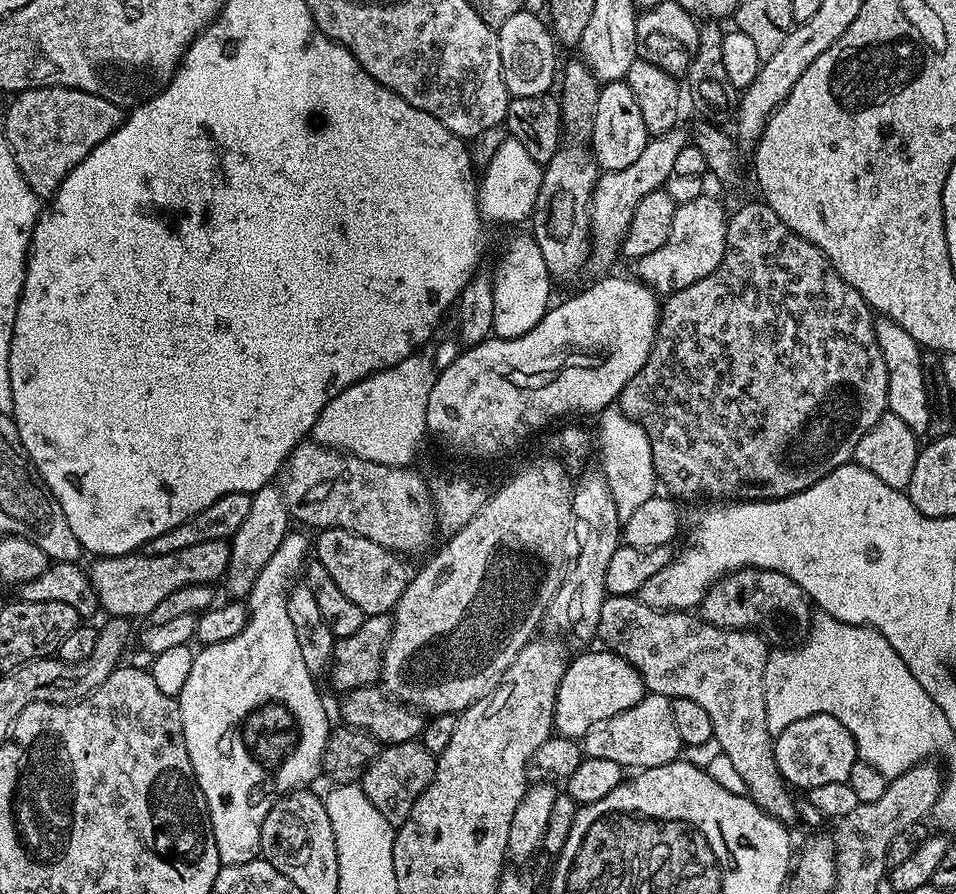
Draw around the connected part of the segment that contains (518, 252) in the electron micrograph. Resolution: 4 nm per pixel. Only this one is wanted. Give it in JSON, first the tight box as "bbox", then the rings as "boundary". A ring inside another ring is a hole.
{"bbox":[492,234,554,338],"boundary":[[[524,234],[517,240],[510,241],[500,265],[494,271],[492,293],[496,321],[492,327],[493,333],[500,338],[518,338],[526,334],[526,330],[534,330],[534,326],[538,326],[540,319],[548,313],[553,299],[552,284],[554,285],[554,277],[546,266],[546,258],[542,258],[542,250],[531,235]]]}

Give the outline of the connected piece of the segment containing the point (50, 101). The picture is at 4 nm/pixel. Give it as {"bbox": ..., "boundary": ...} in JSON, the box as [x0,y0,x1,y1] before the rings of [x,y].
{"bbox":[2,88,125,198],"boundary":[[[31,88],[15,93],[11,100],[2,135],[10,142],[30,190],[41,198],[51,198],[70,170],[120,127],[125,117],[121,105],[77,88]]]}

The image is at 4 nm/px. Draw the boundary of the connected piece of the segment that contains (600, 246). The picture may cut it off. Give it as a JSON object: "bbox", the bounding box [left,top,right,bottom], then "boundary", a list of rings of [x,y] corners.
{"bbox":[590,126,690,268],"boundary":[[[677,126],[667,132],[665,136],[651,137],[642,150],[642,155],[630,166],[623,170],[601,171],[596,178],[594,194],[592,195],[592,223],[590,225],[590,260],[598,267],[604,268],[612,264],[622,252],[624,235],[638,208],[638,202],[646,198],[646,194],[659,192],[673,176],[674,161],[678,153],[690,142],[690,132],[684,126]]]}

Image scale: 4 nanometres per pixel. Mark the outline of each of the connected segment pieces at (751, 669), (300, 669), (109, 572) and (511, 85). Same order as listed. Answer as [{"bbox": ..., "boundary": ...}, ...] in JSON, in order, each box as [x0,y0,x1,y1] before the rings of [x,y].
[{"bbox":[598,595,796,825],"boundary":[[[605,595],[602,602],[602,614],[598,622],[598,640],[607,651],[616,652],[623,656],[625,660],[629,660],[637,670],[640,671],[640,677],[644,679],[645,689],[649,693],[666,696],[669,698],[691,698],[694,702],[698,702],[698,706],[706,709],[706,714],[710,714],[710,722],[714,722],[714,734],[712,739],[715,747],[726,758],[730,758],[730,766],[734,766],[734,770],[738,770],[738,778],[742,778],[742,782],[746,782],[746,790],[748,791],[748,799],[753,800],[766,814],[770,814],[775,820],[780,820],[783,824],[791,825],[792,819],[796,816],[796,804],[792,801],[793,793],[790,791],[790,785],[785,780],[783,774],[778,770],[778,762],[776,761],[776,749],[774,747],[774,733],[766,726],[766,698],[764,697],[764,663],[768,660],[770,651],[769,645],[763,636],[755,630],[741,630],[738,628],[719,628],[713,624],[707,624],[705,620],[700,619],[699,615],[693,614],[688,610],[661,610],[659,608],[651,608],[646,606],[635,595],[630,596],[613,596]]]},{"bbox":[178,530,330,865],"boundary":[[[289,530],[286,538],[282,538],[282,546],[274,550],[274,558],[262,566],[262,574],[254,582],[250,594],[246,597],[246,607],[249,611],[248,621],[242,626],[234,638],[226,642],[217,644],[205,644],[194,655],[194,666],[190,666],[190,674],[186,677],[186,686],[182,686],[178,703],[180,706],[180,717],[182,718],[182,734],[186,738],[186,754],[190,754],[190,766],[196,775],[198,786],[208,803],[208,817],[214,830],[214,842],[218,846],[218,858],[221,865],[245,864],[260,856],[260,835],[262,834],[262,822],[266,814],[272,809],[273,804],[287,792],[295,792],[298,788],[308,788],[311,780],[321,775],[324,762],[324,751],[328,741],[330,723],[328,724],[328,712],[324,709],[324,700],[320,697],[320,692],[316,689],[317,681],[306,670],[306,662],[302,658],[302,649],[298,647],[298,637],[294,635],[294,625],[290,623],[290,610],[288,609],[288,593],[290,583],[288,580],[295,581],[296,575],[301,575],[302,569],[306,564],[306,557],[310,552],[310,540],[307,540],[300,530]]]},{"bbox":[90,540,230,617],"boundary":[[[211,540],[186,546],[186,550],[174,550],[170,554],[133,554],[130,556],[101,556],[90,568],[92,585],[101,609],[108,611],[109,617],[132,616],[147,617],[155,610],[158,602],[174,590],[191,584],[215,585],[223,581],[230,562],[230,544],[228,540]]]},{"bbox":[498,10,558,97],"boundary":[[[527,10],[518,14],[510,14],[506,22],[498,29],[500,49],[502,50],[502,74],[506,82],[509,97],[543,96],[553,87],[558,76],[558,60],[556,64],[557,41],[551,27],[535,12]]]}]

